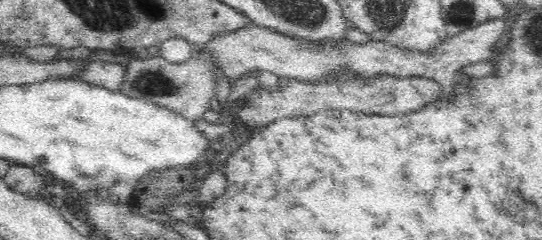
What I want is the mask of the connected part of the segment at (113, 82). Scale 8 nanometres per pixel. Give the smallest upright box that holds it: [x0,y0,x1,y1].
[74,60,127,92]

